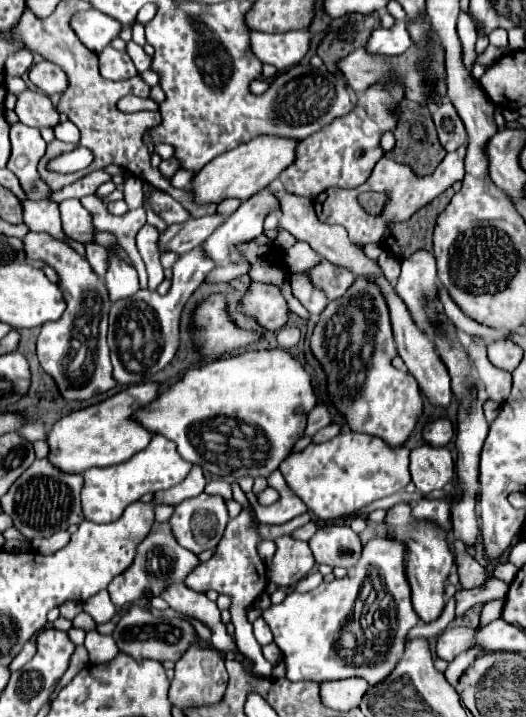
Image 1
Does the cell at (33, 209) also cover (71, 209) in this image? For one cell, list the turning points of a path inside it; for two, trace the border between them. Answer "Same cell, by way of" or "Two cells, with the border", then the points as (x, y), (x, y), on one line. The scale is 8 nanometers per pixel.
Two cells, with the border (59, 203), (59, 211), (61, 214), (62, 228), (64, 229), (64, 232), (67, 234), (68, 237), (71, 237), (72, 239), (78, 242), (84, 243)

